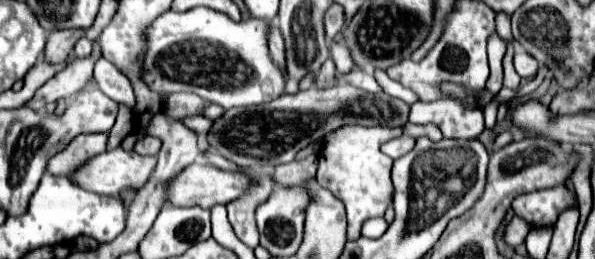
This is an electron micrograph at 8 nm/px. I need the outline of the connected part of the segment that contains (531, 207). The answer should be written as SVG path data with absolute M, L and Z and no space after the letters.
M556 185L550 189L516 197L512 209L516 215L524 217L532 227L542 227L542 225L554 225L560 211L570 201L572 201L570 191L564 185Z

